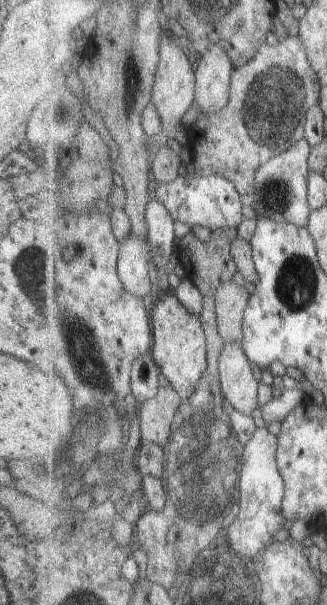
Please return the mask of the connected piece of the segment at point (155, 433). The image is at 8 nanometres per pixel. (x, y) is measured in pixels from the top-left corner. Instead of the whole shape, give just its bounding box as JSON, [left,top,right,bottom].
[139,386,185,446]

